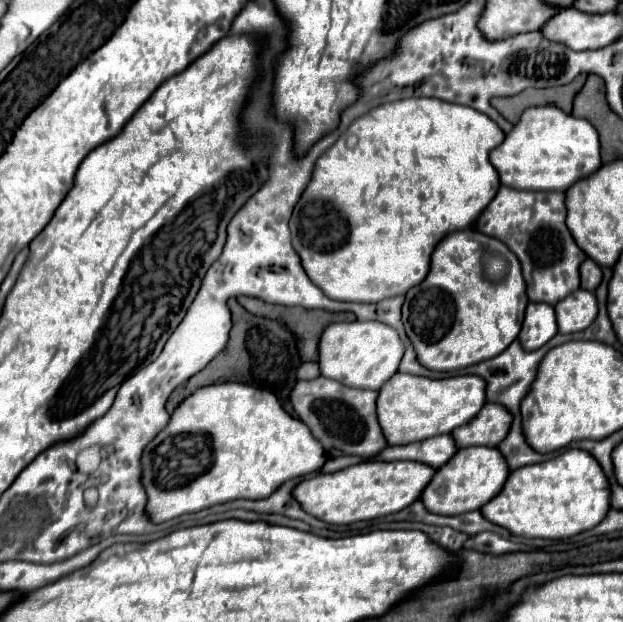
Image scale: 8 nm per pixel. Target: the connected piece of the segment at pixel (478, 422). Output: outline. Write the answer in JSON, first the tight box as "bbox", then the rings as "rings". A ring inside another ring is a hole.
{"bbox":[450,404,512,448],"rings":[[[484,404],[480,414],[476,414],[464,428],[456,428],[456,432],[450,432],[454,438],[454,444],[458,448],[468,448],[472,444],[484,444],[484,446],[498,446],[500,440],[508,434],[512,416],[506,408],[500,408],[500,404]]]}

